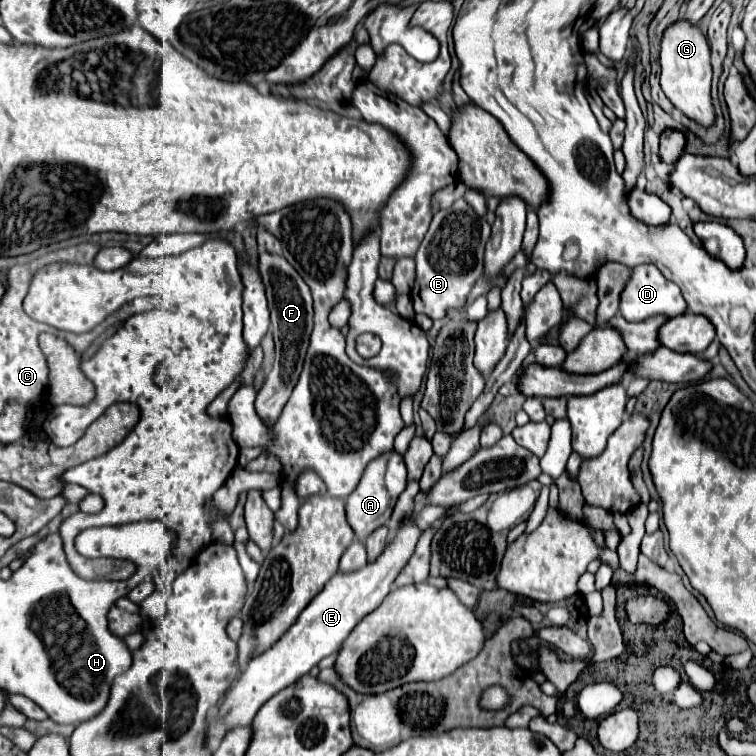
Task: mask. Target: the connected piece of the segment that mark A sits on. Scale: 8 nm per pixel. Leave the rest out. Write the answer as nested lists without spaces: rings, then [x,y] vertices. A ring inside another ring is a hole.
[[[389,451],[383,457],[377,457],[375,461],[371,461],[367,465],[367,469],[361,477],[361,483],[349,495],[347,505],[345,505],[347,521],[349,521],[351,529],[355,531],[357,541],[365,541],[375,529],[383,527],[389,521],[391,511],[395,507],[395,501],[405,491],[405,487],[407,487],[407,469],[405,469],[403,457],[397,455],[395,451]]]

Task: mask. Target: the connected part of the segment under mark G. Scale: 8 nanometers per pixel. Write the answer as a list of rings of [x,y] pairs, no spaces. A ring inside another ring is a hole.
[[[689,21],[671,23],[661,37],[661,89],[669,101],[687,117],[709,127],[715,119],[711,105],[711,63],[709,41],[703,31]]]

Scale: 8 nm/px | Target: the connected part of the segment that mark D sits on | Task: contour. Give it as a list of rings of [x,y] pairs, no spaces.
[[[635,265],[631,269],[631,281],[627,281],[627,289],[621,293],[621,303],[619,303],[619,313],[623,315],[625,321],[643,321],[653,315],[669,315],[677,317],[687,311],[687,303],[679,291],[677,285],[667,281],[661,271],[655,265]]]

